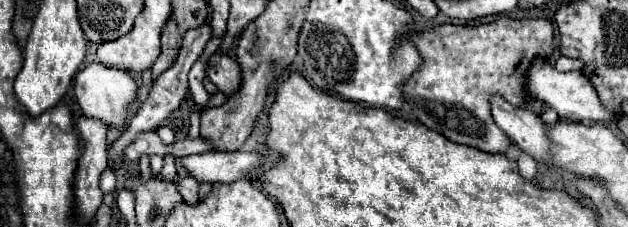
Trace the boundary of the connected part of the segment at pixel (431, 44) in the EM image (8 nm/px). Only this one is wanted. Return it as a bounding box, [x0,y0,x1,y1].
[404,18,554,154]

